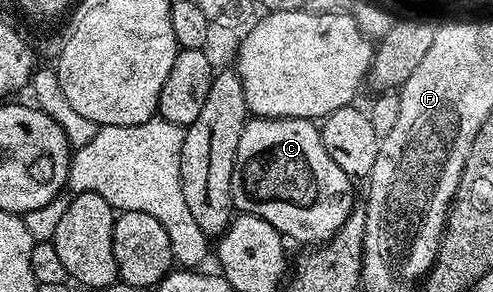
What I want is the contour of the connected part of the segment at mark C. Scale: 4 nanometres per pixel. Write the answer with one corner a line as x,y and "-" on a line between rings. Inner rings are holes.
248,118
241,133
241,141
237,141
237,157
235,158
233,181
231,182
231,202
236,212
245,215
256,215
265,221
269,221
269,225
273,225
273,229
277,229
279,234
288,240
296,239
299,243
307,243
303,245
322,245
338,234
356,206
355,195
351,192
351,187
353,187
352,179
344,171
337,169
337,165
333,162
333,157
329,157
329,153
325,149
320,128
312,120

